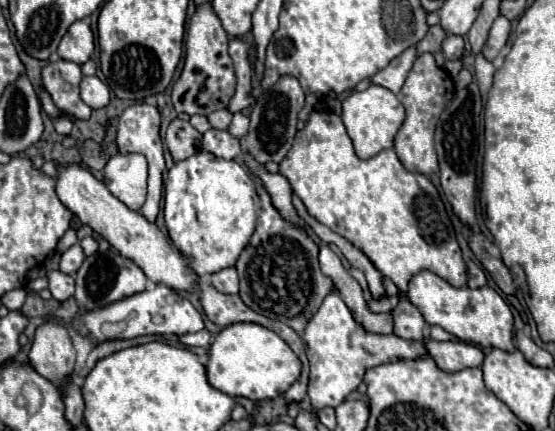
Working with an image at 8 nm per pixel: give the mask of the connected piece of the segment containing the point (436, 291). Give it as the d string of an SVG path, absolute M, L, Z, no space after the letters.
M421 271L411 277L407 287L407 299L423 313L429 325L439 325L447 333L455 335L463 343L475 343L479 347L497 347L503 351L515 351L513 345L513 313L503 297L489 285L479 289L451 287L445 279L431 271Z

